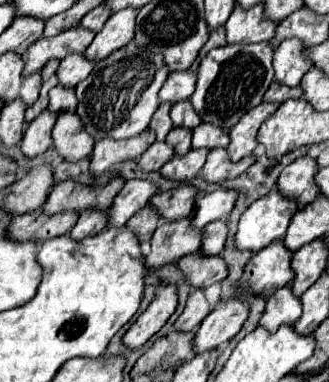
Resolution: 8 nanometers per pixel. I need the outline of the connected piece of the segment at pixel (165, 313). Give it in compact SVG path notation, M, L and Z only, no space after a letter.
M160 286L156 292L156 300L150 302L150 306L136 318L136 322L130 326L130 330L124 334L122 344L130 350L142 348L170 318L178 304L176 288L174 286Z

